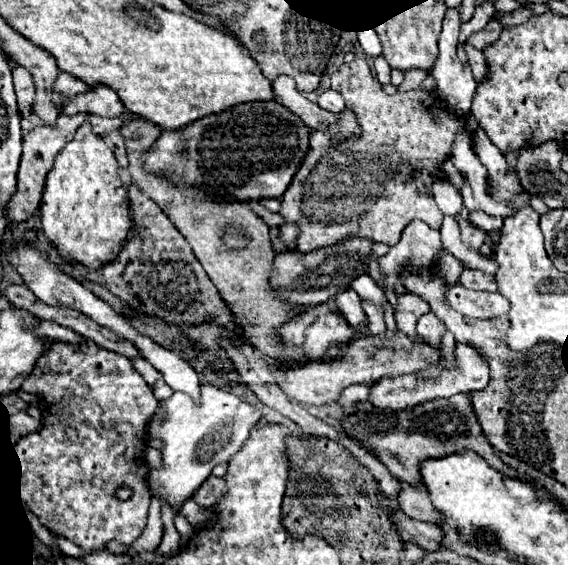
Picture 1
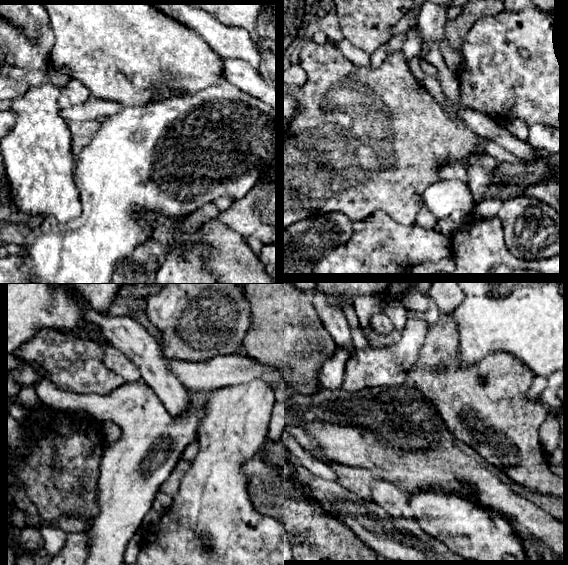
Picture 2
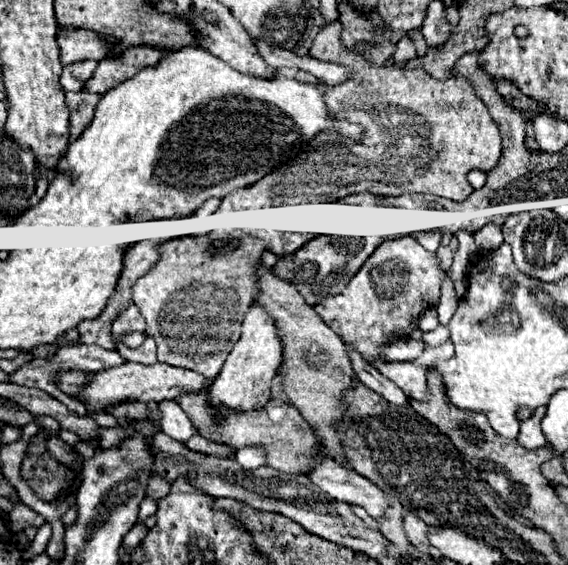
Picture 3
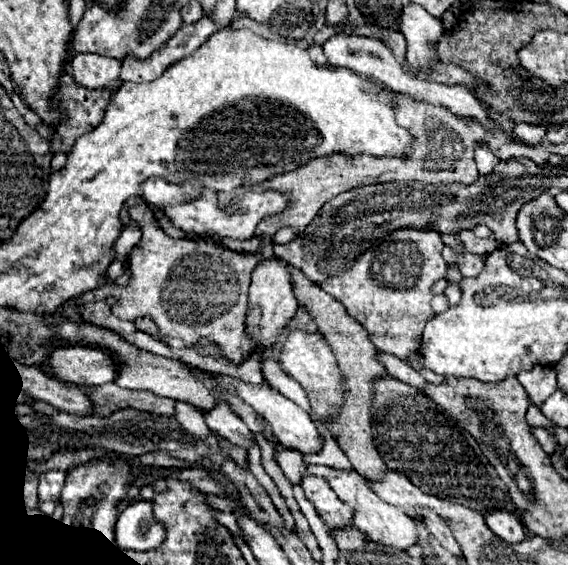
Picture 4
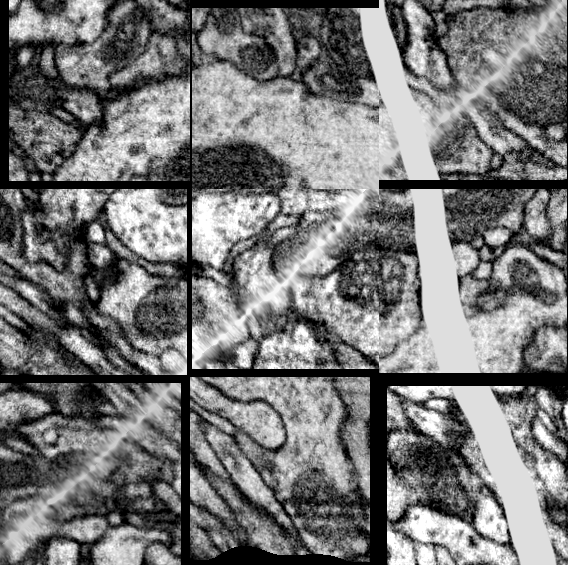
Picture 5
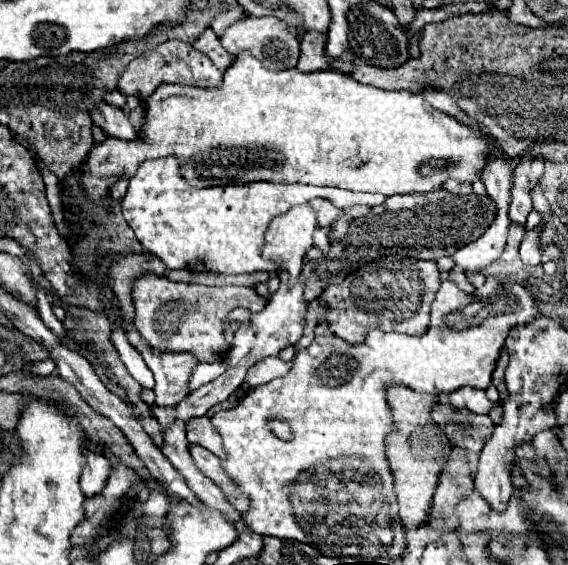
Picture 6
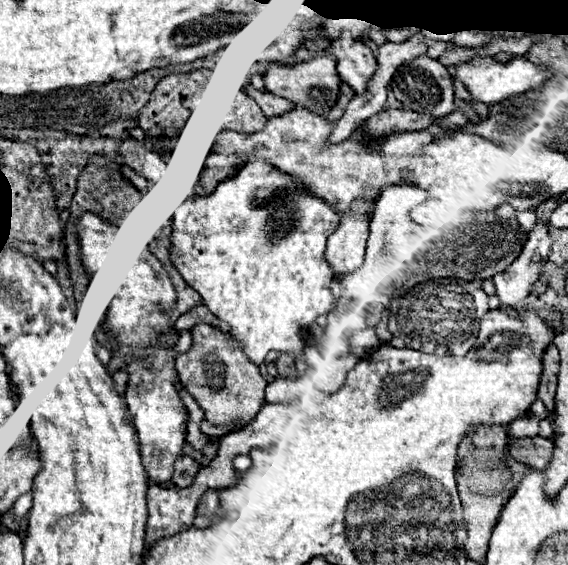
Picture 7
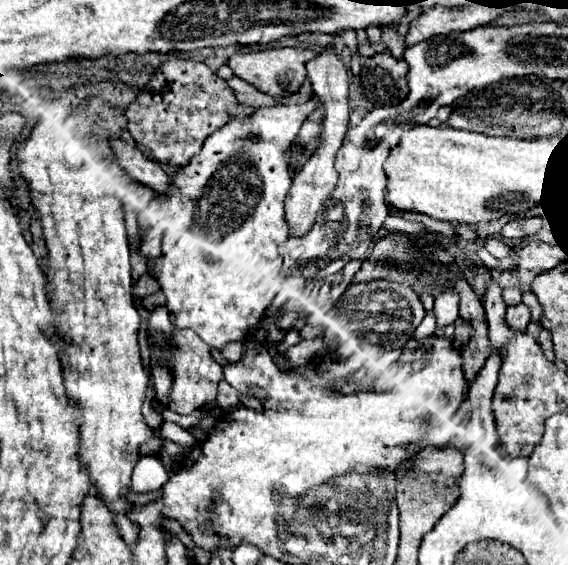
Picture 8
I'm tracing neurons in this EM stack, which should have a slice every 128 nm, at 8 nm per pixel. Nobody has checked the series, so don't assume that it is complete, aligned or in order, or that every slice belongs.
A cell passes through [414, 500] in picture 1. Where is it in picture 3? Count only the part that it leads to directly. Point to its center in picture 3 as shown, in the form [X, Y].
[416, 531]

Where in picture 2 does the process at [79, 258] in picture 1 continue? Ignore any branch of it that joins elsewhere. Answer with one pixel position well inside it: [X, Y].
[37, 152]

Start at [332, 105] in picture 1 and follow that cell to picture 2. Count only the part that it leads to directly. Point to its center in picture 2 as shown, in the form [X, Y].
[295, 76]

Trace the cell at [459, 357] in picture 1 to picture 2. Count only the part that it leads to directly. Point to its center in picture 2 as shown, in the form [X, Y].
[373, 367]

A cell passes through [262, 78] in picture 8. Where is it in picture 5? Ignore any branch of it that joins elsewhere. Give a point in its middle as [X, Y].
[222, 39]

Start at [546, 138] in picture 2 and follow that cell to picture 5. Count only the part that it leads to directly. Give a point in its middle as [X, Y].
[555, 134]

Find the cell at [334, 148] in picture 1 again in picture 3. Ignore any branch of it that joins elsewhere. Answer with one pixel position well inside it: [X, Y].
[421, 136]

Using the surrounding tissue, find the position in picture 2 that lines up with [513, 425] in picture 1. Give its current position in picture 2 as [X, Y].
[473, 416]

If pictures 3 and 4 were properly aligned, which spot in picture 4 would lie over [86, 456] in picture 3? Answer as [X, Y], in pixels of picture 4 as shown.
[89, 428]

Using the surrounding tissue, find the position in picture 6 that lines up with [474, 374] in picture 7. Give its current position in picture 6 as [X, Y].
[422, 351]

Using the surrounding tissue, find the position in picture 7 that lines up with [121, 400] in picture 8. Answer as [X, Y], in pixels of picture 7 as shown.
[174, 424]

